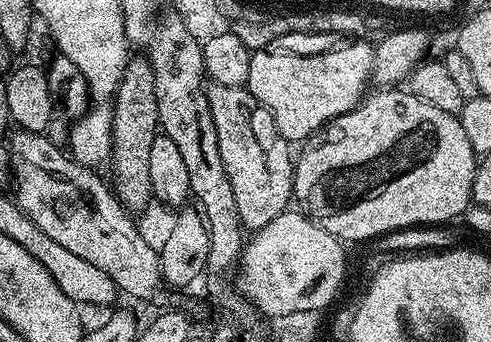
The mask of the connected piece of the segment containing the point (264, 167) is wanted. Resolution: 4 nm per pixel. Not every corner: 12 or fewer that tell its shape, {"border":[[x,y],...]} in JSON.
{"border":[[206,85],[244,229],[293,200],[293,148],[267,160],[246,87]]}

